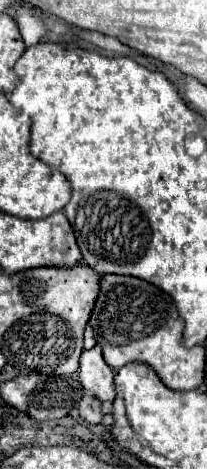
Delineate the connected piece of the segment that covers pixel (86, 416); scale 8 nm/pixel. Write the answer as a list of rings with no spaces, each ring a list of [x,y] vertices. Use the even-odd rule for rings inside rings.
[[[83,394],[81,396],[79,406],[77,406],[77,412],[79,412],[79,418],[85,420],[85,422],[89,422],[89,424],[99,424],[101,418],[103,418],[101,404],[91,394]]]

